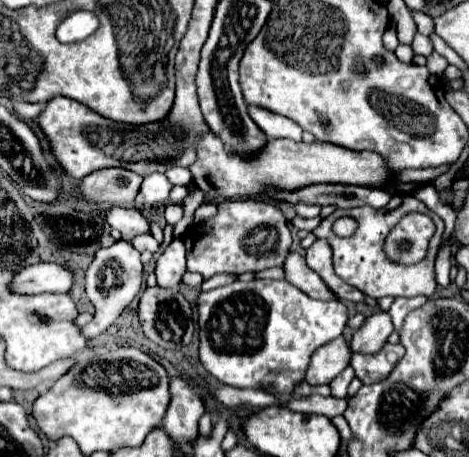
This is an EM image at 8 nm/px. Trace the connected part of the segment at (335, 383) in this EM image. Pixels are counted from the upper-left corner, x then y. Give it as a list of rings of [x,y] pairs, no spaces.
[[[348,366],[342,374],[338,374],[338,376],[332,380],[332,384],[330,384],[332,392],[334,392],[338,398],[344,398],[346,392],[348,392],[348,386],[350,386],[350,380],[352,380],[352,378],[354,378],[354,372],[352,372],[352,368]]]

